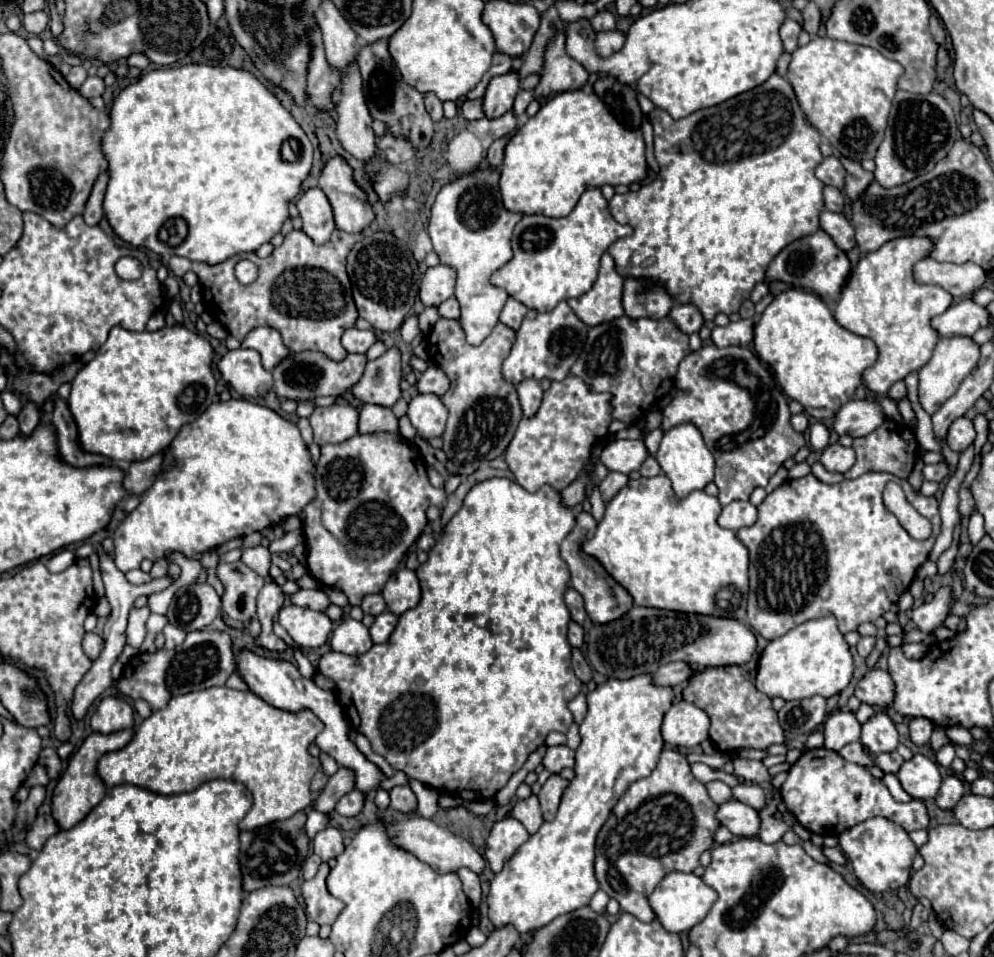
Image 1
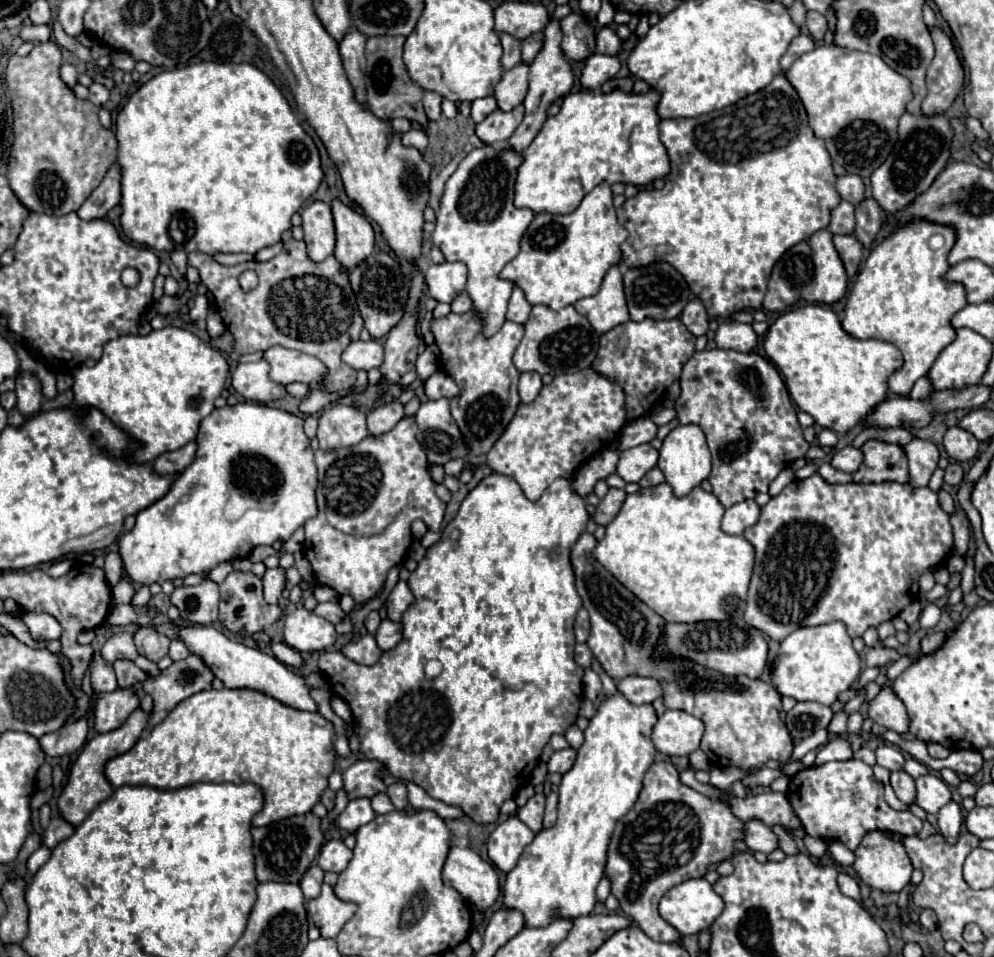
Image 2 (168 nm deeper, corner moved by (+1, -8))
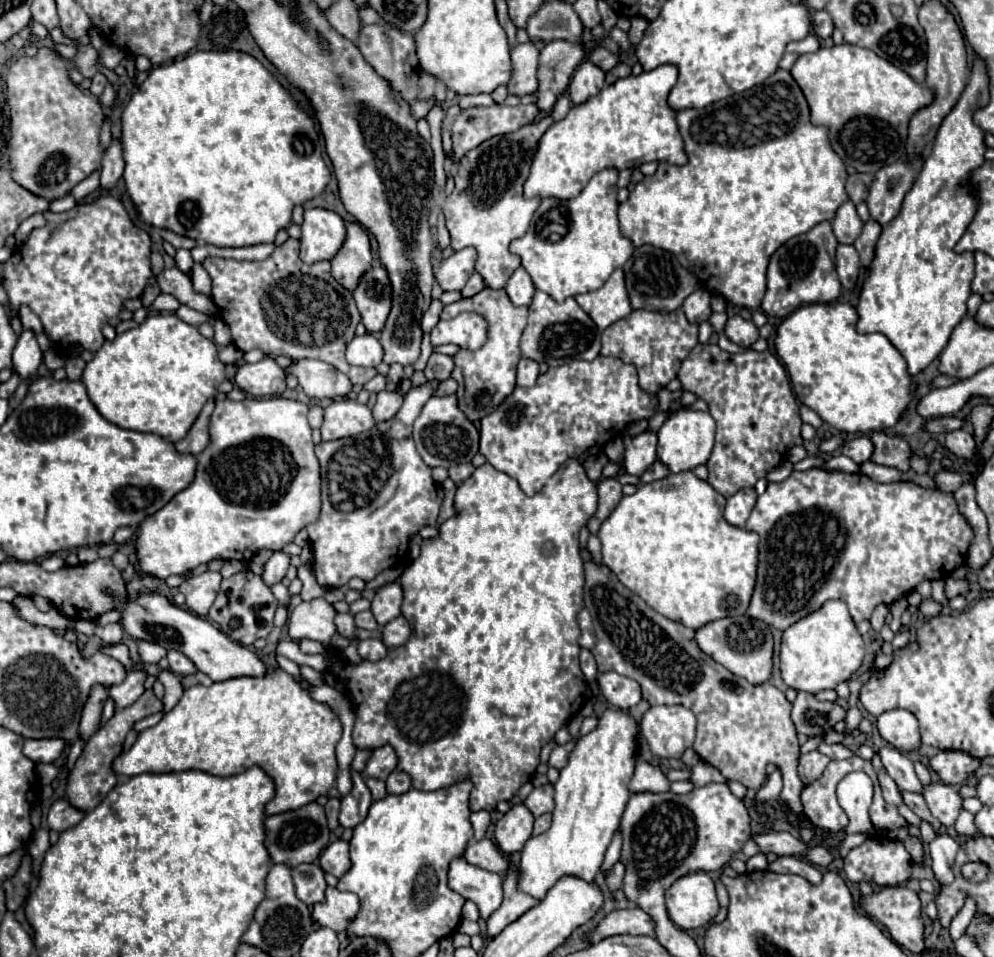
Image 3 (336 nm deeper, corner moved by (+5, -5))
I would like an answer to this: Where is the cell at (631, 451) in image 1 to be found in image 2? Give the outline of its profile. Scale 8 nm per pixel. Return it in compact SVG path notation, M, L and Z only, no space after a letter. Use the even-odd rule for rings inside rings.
M649 443L625 449L619 453L619 463L617 463L617 475L625 483L637 483L649 469L657 465L657 449L653 449Z

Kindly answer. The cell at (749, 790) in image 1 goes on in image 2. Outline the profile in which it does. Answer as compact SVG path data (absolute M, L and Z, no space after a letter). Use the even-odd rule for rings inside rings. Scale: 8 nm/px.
M773 829L773 833L775 833L777 839L779 839L779 849L781 849L781 851L785 851L787 855L793 855L793 853L799 851L797 845L795 845L795 841L793 841L793 837L791 837L789 833L785 833L785 829Z

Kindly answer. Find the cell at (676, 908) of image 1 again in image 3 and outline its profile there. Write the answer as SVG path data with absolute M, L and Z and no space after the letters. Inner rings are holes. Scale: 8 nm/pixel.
M707 872L687 874L665 892L669 918L683 930L707 926L719 912L715 884Z

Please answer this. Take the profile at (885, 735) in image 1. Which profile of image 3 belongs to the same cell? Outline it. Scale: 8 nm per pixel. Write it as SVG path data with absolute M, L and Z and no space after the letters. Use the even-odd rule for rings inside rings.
M881 748L879 756L889 772L889 776L895 780L895 784L899 786L899 790L903 792L913 792L913 794L921 794L923 784L919 782L919 778L915 776L913 770L913 762L911 758L905 754L901 754L895 748Z

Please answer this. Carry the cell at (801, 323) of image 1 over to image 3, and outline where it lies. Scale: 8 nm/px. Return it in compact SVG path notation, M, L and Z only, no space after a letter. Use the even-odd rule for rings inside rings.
M831 302L831 304L807 304L807 306L801 306L801 308L797 308L791 316L787 316L787 318L779 324L779 328L777 328L777 338L775 338L775 348L777 348L777 354L779 354L779 358L783 360L787 372L789 372L789 378L791 378L791 384L793 384L793 390L795 390L797 398L799 398L805 406L813 408L813 410L823 418L823 422L835 426L837 430L845 430L845 432L885 430L885 428L895 426L895 424L899 422L899 418L905 414L907 406L911 404L911 398L913 398L913 392L915 392L915 388L913 388L913 376L907 372L907 362L905 362L905 358L903 358L903 356L899 354L899 350L887 340L887 336L883 336L883 334L859 334L859 332L855 330L855 328L857 328L857 320L859 320L857 310L855 310L855 306L851 306L851 304Z

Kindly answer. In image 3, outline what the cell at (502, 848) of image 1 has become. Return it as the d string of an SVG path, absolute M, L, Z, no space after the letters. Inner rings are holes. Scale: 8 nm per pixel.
M523 802L511 806L511 810L505 816L501 816L495 824L495 840L501 852L519 852L533 832L533 820L535 818L531 810Z

